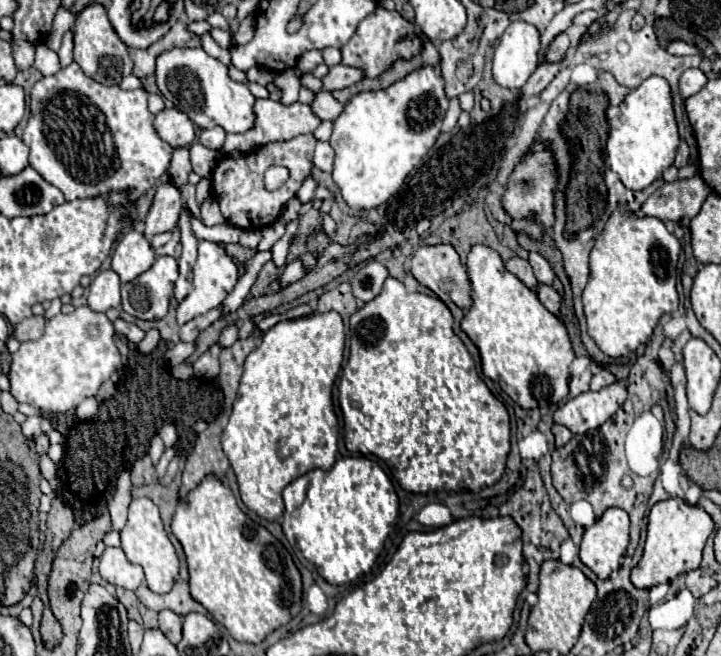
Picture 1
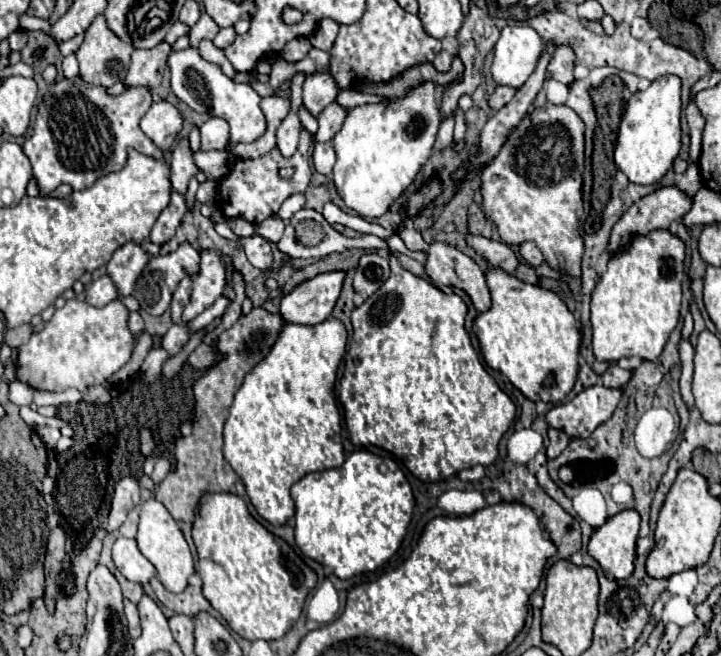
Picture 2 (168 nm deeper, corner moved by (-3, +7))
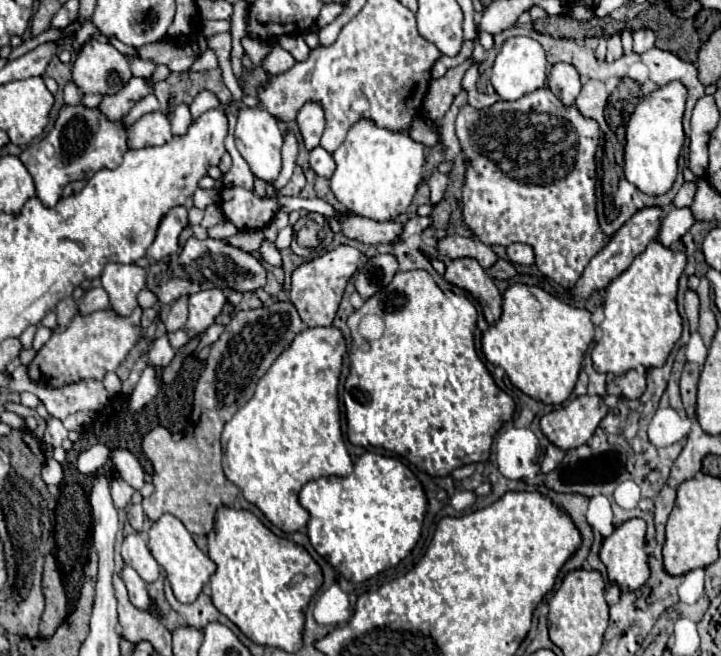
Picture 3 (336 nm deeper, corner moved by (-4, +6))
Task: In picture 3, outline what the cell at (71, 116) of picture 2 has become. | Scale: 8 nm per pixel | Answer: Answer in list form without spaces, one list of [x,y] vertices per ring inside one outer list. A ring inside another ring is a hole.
[[[80,102],[76,106],[64,104],[52,130],[40,142],[24,148],[20,160],[34,178],[36,196],[44,206],[54,206],[68,182],[90,180],[102,168],[118,168],[118,162],[122,162],[122,156],[128,150],[128,128],[122,126],[122,120],[110,122],[100,108],[88,108]]]

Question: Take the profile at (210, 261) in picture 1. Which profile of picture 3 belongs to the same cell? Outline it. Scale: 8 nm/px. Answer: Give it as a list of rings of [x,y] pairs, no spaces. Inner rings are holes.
[[[212,288],[212,290],[202,290],[198,294],[192,294],[188,302],[190,302],[190,316],[186,322],[186,332],[194,338],[214,322],[214,318],[220,314],[226,302],[226,296],[220,288]]]

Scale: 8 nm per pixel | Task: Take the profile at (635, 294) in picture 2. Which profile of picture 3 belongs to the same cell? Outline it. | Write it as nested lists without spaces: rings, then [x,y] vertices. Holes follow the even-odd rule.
[[[652,240],[648,248],[634,258],[630,268],[614,278],[606,288],[602,338],[592,350],[592,362],[598,372],[612,372],[622,376],[624,372],[644,366],[664,366],[670,350],[680,338],[682,318],[676,310],[678,278],[686,268],[686,254],[662,246]]]

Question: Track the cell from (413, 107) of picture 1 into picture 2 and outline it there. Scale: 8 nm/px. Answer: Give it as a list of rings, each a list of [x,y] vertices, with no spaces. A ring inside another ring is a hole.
[[[433,83],[411,89],[403,99],[351,109],[341,131],[333,137],[337,155],[333,183],[337,195],[361,217],[381,217],[387,213],[429,159],[439,125],[441,111],[435,105]]]

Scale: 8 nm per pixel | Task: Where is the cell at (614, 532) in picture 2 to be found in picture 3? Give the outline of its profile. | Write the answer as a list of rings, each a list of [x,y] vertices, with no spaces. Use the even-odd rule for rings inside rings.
[[[630,518],[624,524],[614,528],[614,534],[610,534],[608,538],[604,538],[602,546],[600,546],[600,560],[608,570],[608,578],[610,582],[614,582],[622,592],[632,592],[636,588],[640,588],[648,576],[650,576],[650,568],[646,562],[646,552],[644,552],[644,534],[646,534],[646,522],[642,522],[642,518]]]

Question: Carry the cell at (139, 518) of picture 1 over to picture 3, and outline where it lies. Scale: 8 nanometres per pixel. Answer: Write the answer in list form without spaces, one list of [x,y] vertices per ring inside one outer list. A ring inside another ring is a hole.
[[[162,514],[156,522],[152,522],[152,526],[148,528],[148,548],[156,562],[166,570],[166,578],[180,602],[194,602],[208,582],[210,574],[216,570],[216,564],[200,552],[200,548],[192,540],[192,534],[172,514]]]

